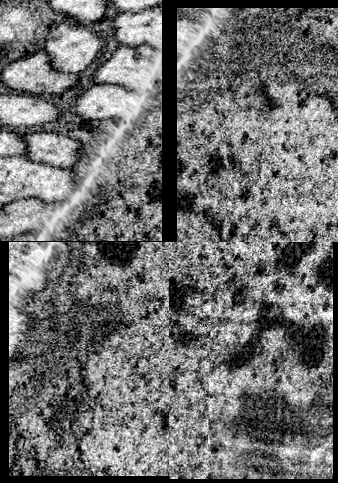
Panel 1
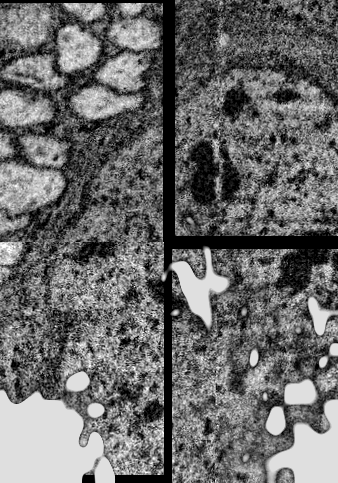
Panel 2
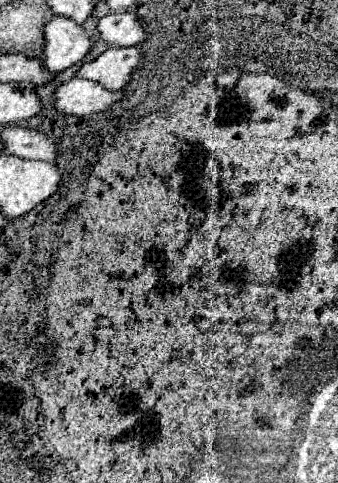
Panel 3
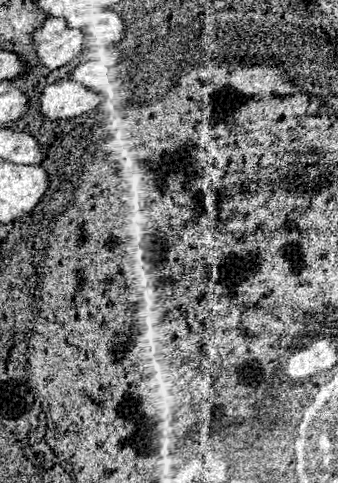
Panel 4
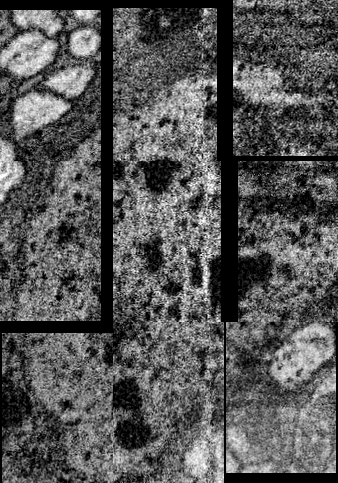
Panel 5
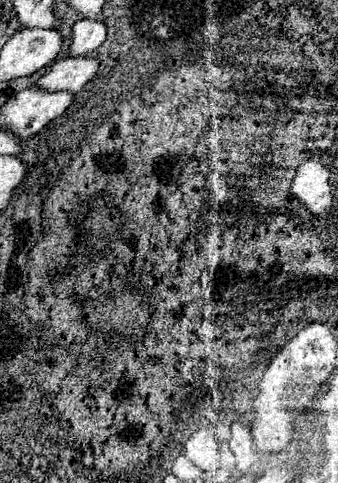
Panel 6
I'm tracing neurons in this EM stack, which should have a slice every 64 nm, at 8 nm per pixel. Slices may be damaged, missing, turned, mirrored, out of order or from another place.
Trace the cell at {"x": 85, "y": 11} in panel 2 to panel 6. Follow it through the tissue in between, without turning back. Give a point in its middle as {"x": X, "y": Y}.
{"x": 35, "y": 6}

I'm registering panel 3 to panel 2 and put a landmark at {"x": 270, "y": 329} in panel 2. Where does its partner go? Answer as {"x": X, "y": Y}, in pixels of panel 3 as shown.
{"x": 265, "y": 325}

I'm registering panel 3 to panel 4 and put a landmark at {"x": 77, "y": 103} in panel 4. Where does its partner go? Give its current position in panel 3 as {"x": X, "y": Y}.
{"x": 75, "y": 100}

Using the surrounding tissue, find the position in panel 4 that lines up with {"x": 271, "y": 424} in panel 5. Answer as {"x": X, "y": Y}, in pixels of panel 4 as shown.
{"x": 273, "y": 431}

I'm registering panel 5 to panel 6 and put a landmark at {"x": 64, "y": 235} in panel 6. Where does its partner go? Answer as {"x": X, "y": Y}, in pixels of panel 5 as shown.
{"x": 50, "y": 229}

